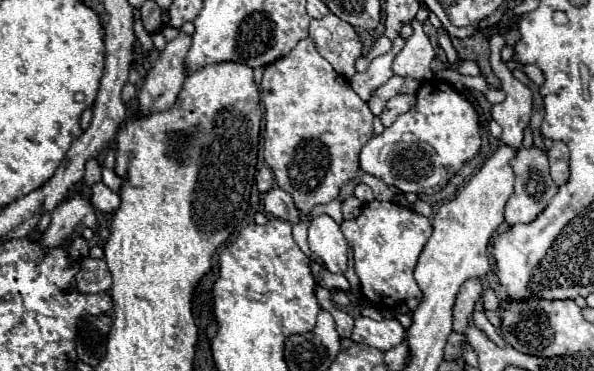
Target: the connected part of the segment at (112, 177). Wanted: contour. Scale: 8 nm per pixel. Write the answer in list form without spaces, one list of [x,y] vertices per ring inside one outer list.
[[[110,169],[102,171],[102,183],[106,187],[110,187],[114,193],[120,193],[120,189],[122,189],[122,179],[114,171],[110,171]]]

